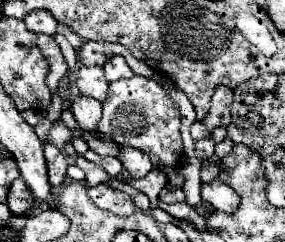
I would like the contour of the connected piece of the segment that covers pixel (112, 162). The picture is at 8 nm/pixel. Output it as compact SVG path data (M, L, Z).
M87 150L85 154L83 154L83 158L85 160L89 160L89 162L93 162L93 164L97 164L99 168L103 168L109 176L119 176L121 174L121 170L123 170L123 166L121 166L121 162L117 160L117 158L103 158L103 156L99 156L99 154L95 154L95 152L91 152L91 150Z

